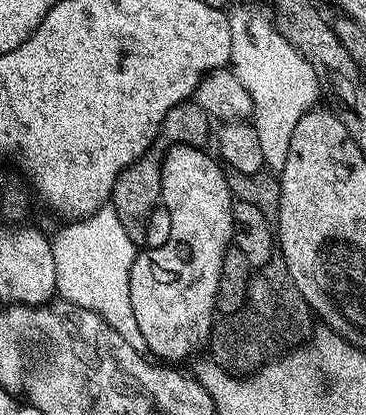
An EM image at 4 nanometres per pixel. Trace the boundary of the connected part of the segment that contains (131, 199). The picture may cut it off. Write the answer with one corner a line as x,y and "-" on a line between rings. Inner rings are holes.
188,100
169,108
165,120
161,124
155,142
133,164
129,164
117,176
113,184
110,205
115,207
117,216
121,216
121,224
125,224
125,232
129,232
129,240
137,244
142,243
142,238
147,234
147,221
155,210
155,205
160,205
163,196
163,156
173,146
202,147
203,141
213,134
212,119
207,117
205,111
194,100
-
212,126
212,130
211,130

